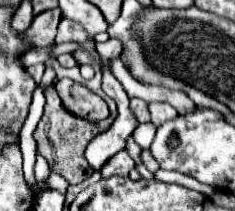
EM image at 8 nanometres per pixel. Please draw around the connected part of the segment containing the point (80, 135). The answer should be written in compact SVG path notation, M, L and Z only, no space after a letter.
M53 85L43 87L43 95L47 99L45 113L43 113L39 125L37 125L35 133L33 133L33 137L37 141L37 153L47 159L51 171L55 171L57 175L65 177L71 185L81 183L81 181L85 181L93 173L91 165L87 163L87 159L83 155L85 147L89 145L89 141L97 133L107 131L107 127L113 123L113 117L107 117L107 119L103 119L99 123L91 123L87 119L79 119L77 115L69 115L69 111L63 107L63 103L61 103L61 99L59 99L59 95L57 95Z

